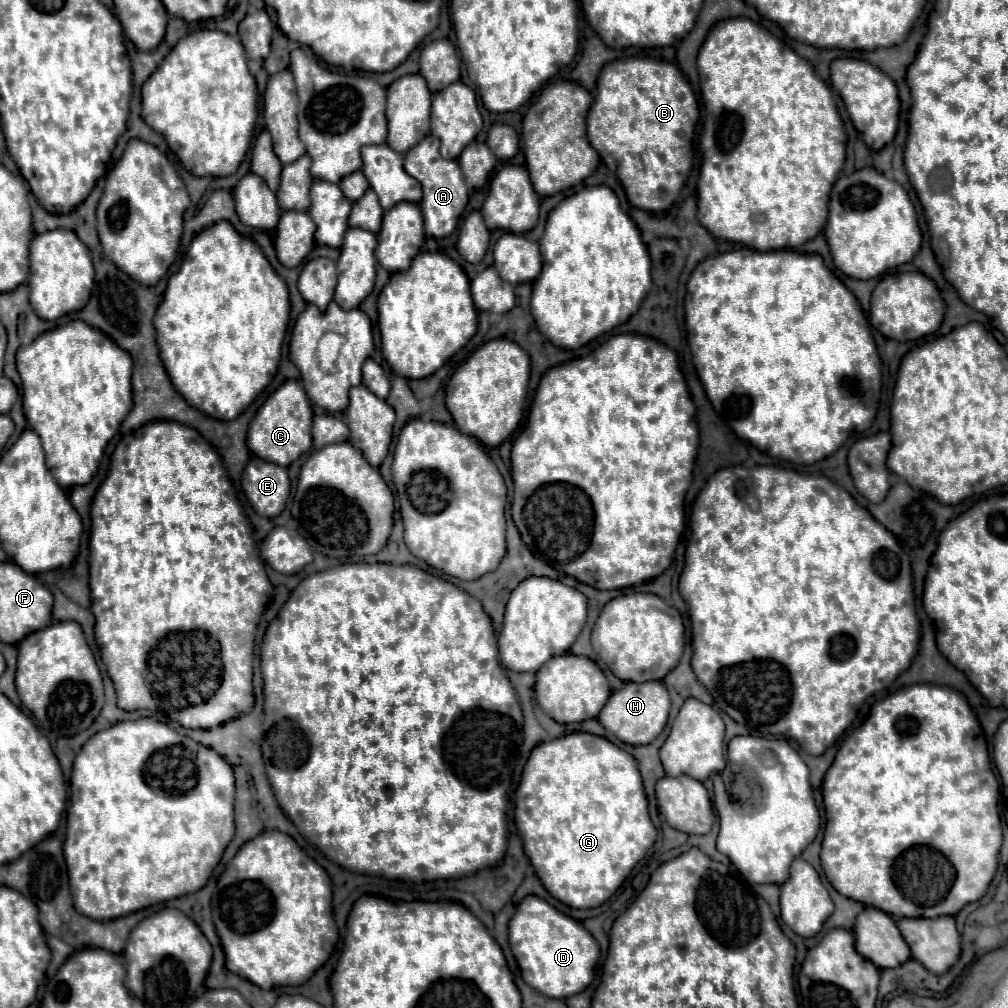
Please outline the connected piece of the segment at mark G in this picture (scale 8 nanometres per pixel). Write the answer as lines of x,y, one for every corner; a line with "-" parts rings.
587,732
565,734
531,750
515,790
515,826
543,888
571,908
597,908
611,898
657,836
649,818
637,760
607,738

